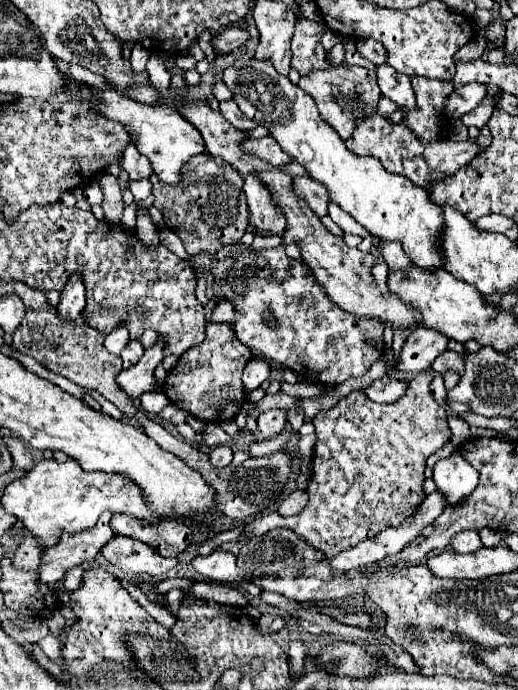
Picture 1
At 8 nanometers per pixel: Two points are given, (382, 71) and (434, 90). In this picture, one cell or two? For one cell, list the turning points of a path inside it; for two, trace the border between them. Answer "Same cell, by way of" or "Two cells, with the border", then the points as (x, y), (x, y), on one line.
Two cells, with the border (399, 108), (405, 107), (409, 110), (415, 109), (415, 93), (413, 87), (411, 86), (411, 78)

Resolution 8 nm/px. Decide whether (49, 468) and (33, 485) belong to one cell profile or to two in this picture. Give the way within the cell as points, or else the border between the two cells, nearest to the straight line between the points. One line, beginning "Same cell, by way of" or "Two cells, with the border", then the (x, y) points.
Same cell, by way of (39, 473)

